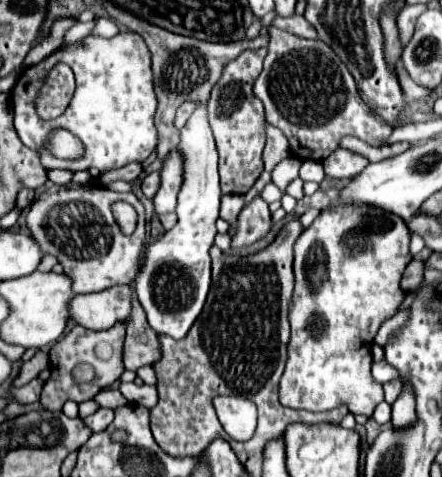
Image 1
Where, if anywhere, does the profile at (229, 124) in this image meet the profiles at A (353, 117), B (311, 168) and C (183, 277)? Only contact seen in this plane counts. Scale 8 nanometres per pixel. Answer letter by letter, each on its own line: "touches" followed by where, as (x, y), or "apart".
A: touches (253, 85)
B: apart
C: touches (215, 146)

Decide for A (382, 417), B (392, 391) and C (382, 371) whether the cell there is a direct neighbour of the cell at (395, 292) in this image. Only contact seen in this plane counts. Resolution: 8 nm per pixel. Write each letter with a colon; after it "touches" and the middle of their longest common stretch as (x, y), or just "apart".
A: touches (375, 407)
B: touches (383, 392)
C: touches (373, 377)

